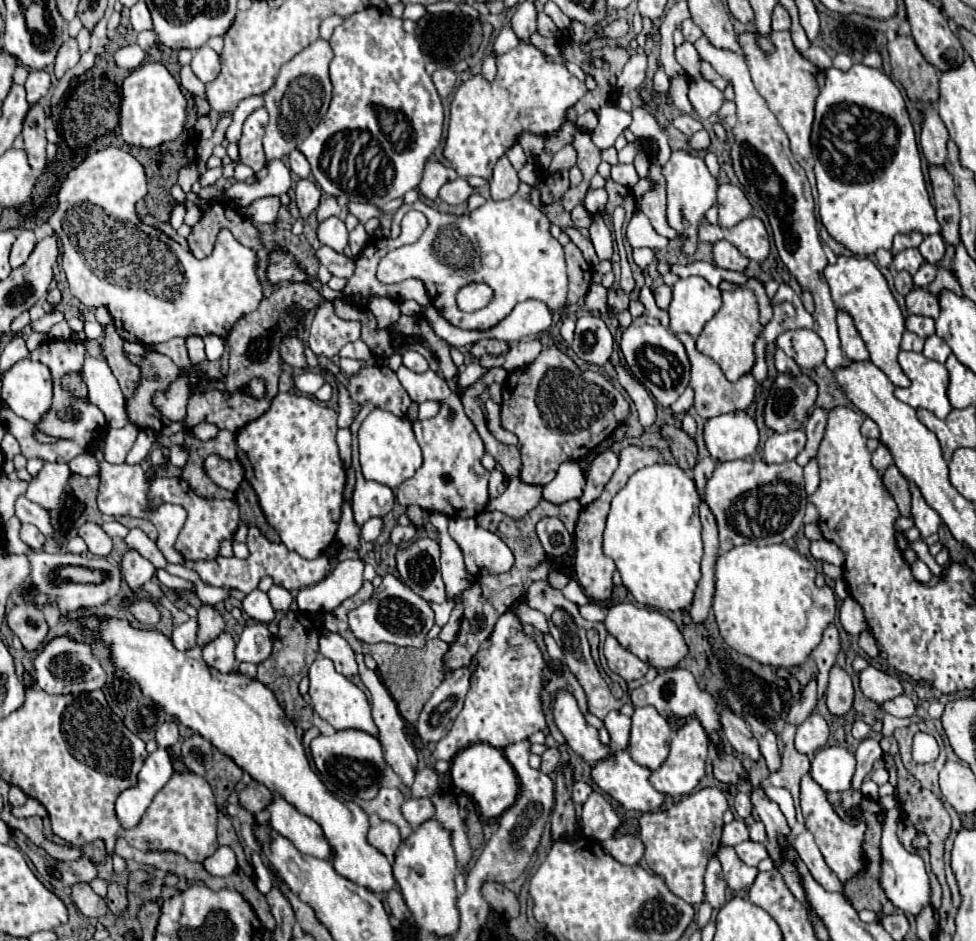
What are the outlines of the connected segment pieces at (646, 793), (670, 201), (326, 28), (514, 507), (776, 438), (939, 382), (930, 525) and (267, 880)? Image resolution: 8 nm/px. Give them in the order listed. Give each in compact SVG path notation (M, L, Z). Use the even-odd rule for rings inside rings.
M627 750L613 752L613 758L607 758L605 762L599 762L591 770L591 778L595 780L595 784L603 792L611 794L623 808L637 810L637 812L653 812L653 810L659 810L659 806L665 800L665 796L651 786L649 776L651 776L651 770L645 768L645 766L639 766L637 762L633 762L633 758L629 756Z
M673 152L671 158L661 168L665 182L667 182L667 222L673 230L677 230L681 238L681 252L685 256L693 254L697 250L697 228L701 220L705 218L705 212L717 204L715 192L717 192L717 180L707 170L705 162L691 154L691 152Z
M329 16L327 20L323 20L323 22L321 22L321 38L323 38L323 40L329 40L331 34L333 34L333 30L335 30L341 22L343 22L341 16Z
M511 478L507 484L507 490L499 496L493 498L487 506L489 512L503 512L505 516L517 520L529 514L529 510L533 510L539 500L543 498L543 488L541 486L533 486L533 484L525 484L521 478Z
M789 430L785 434L773 434L765 446L763 456L769 464L795 460L795 456L805 448L805 432L803 430Z
M905 350L899 352L899 364L911 380L911 386L895 388L895 396L913 408L925 408L937 418L945 418L951 410L947 398L947 368L941 362L925 358L923 354Z
M913 484L911 486L911 494L913 494L913 510L911 510L911 516L915 518L915 526L919 528L921 536L927 538L929 534L937 532L939 524L941 524L941 516L937 514L937 510L933 510L925 498L921 496L919 488Z
M253 854L253 856L251 856L251 864L253 864L253 868L255 868L255 884L257 884L257 888L259 888L263 894L267 894L267 892L271 890L271 886L273 886L269 868L265 866L265 862L261 860L259 854Z

